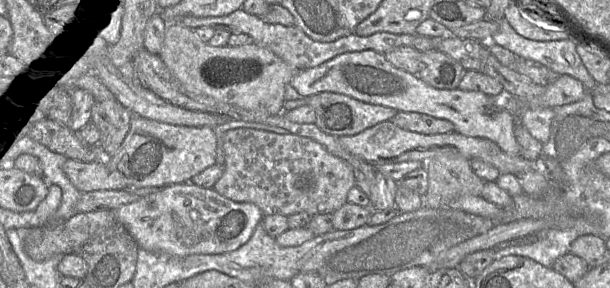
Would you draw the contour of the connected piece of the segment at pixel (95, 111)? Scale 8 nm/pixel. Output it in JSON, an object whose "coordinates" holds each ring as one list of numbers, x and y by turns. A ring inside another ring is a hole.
{"coordinates":[[116,99,94,102,92,105,90,121,99,130,100,140,98,147,104,152,105,158,112,157,119,149,130,129,132,116,133,114]]}

